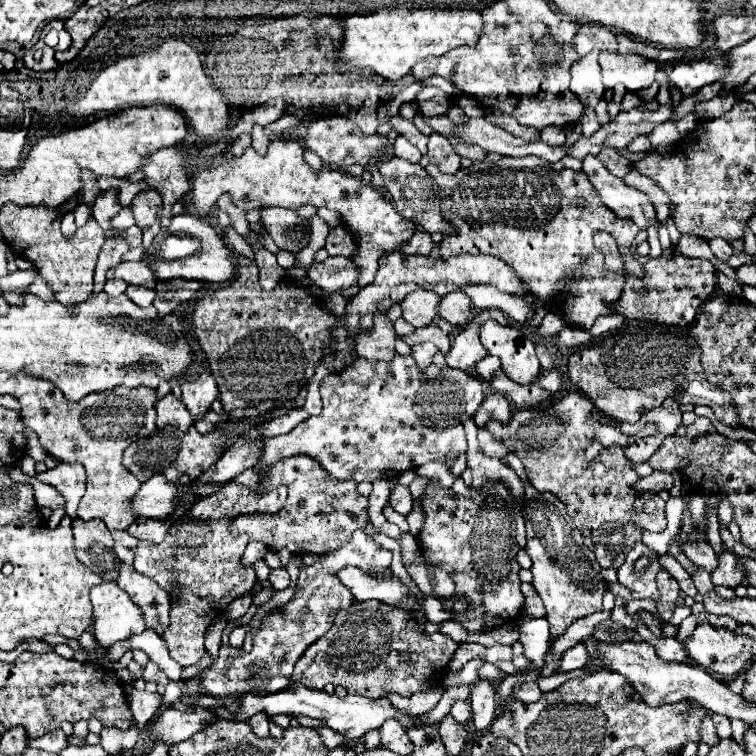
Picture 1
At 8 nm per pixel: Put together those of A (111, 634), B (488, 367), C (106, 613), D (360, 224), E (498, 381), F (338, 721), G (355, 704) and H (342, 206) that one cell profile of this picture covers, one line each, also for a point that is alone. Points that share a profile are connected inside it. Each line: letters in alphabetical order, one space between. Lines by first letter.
A C
B
D H
E
F G

